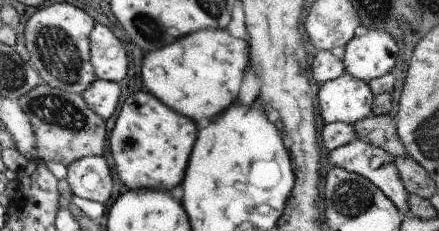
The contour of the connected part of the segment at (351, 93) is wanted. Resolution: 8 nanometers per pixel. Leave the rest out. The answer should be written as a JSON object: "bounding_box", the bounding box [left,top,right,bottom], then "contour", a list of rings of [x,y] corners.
{"bounding_box":[320,73,373,125],"contour":[[[344,73],[320,85],[320,116],[326,124],[343,122],[353,125],[372,115],[373,98],[369,83]]]}

